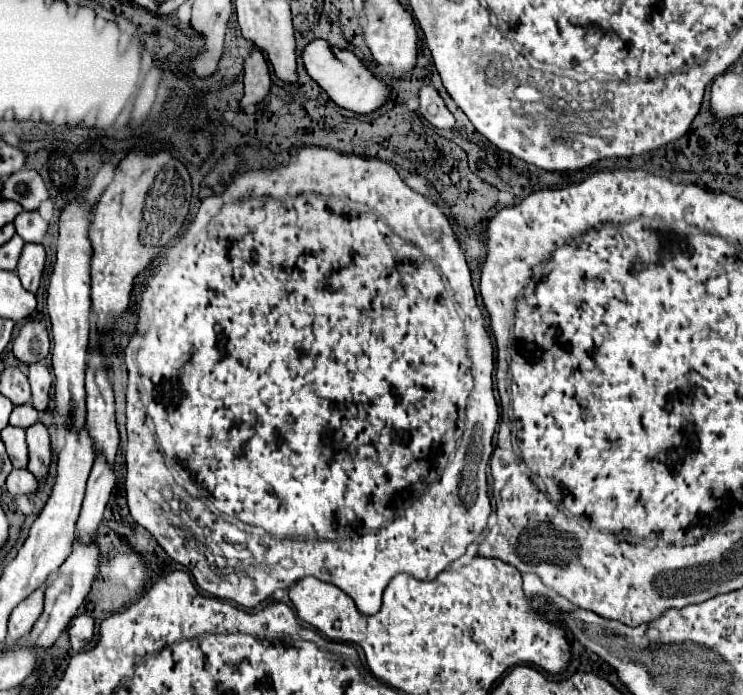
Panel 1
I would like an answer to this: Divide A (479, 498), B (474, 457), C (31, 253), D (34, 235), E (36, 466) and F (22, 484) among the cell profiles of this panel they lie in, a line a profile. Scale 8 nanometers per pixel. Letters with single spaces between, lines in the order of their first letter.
A B
C
D
E
F

